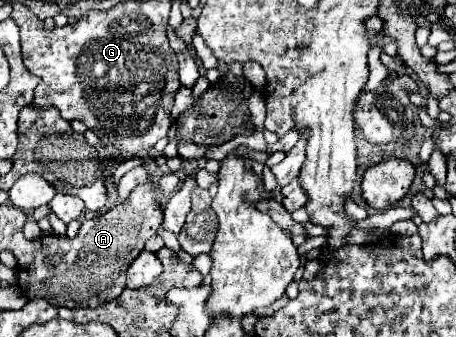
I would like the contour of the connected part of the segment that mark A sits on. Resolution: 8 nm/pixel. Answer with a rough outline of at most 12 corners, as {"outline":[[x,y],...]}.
{"outline":[[155,184],[75,238],[17,234],[17,288],[99,308],[163,222]]}

